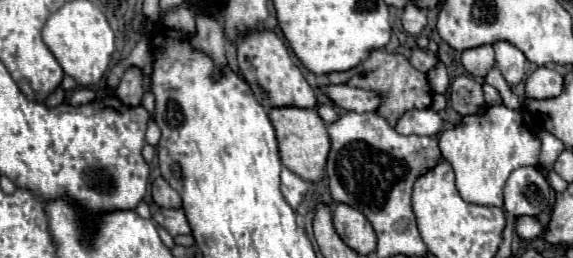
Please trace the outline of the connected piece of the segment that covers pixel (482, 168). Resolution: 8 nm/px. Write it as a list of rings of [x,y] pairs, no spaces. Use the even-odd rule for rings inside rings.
[[[494,105],[488,107],[482,115],[470,115],[462,119],[462,125],[454,129],[446,129],[440,133],[440,151],[444,159],[452,165],[456,173],[456,187],[460,197],[466,203],[476,203],[476,205],[488,205],[488,207],[502,207],[504,205],[504,183],[508,175],[514,171],[514,167],[522,165],[538,165],[540,157],[540,141],[532,135],[532,131],[524,125],[522,113],[518,109],[508,109],[506,105]]]

